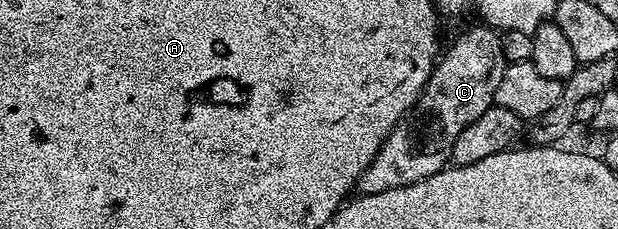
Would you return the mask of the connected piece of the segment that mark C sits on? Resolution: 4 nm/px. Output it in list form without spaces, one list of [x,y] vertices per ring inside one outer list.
[[[487,25],[472,27],[464,31],[448,47],[448,52],[439,56],[432,69],[432,76],[412,110],[398,121],[398,125],[386,137],[386,141],[378,149],[374,161],[360,174],[355,190],[362,195],[370,193],[386,193],[386,189],[398,189],[406,185],[414,185],[414,181],[422,181],[442,168],[449,166],[454,149],[454,141],[458,141],[458,133],[470,125],[470,121],[478,121],[486,109],[493,106],[494,96],[498,89],[498,81],[502,81],[505,69],[504,54],[500,44],[500,35]]]

